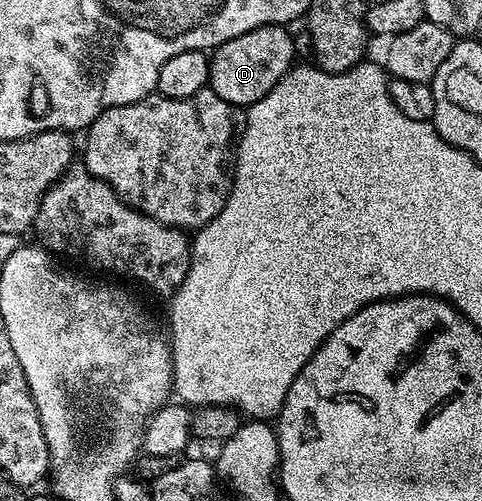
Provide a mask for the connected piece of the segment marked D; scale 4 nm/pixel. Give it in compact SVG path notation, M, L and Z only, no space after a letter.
M270 23L266 27L257 27L248 33L240 33L240 37L232 37L232 41L224 41L216 48L213 48L210 55L210 81L209 90L216 93L216 97L224 97L234 107L247 108L251 103L260 101L276 86L278 82L290 72L295 66L296 56L294 54L294 35L285 26L277 23Z

